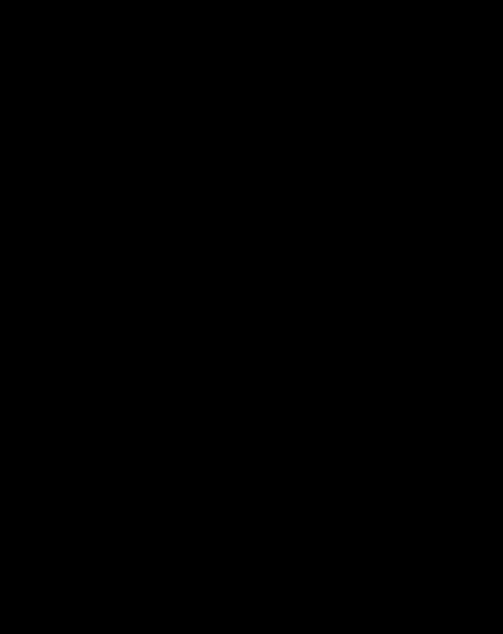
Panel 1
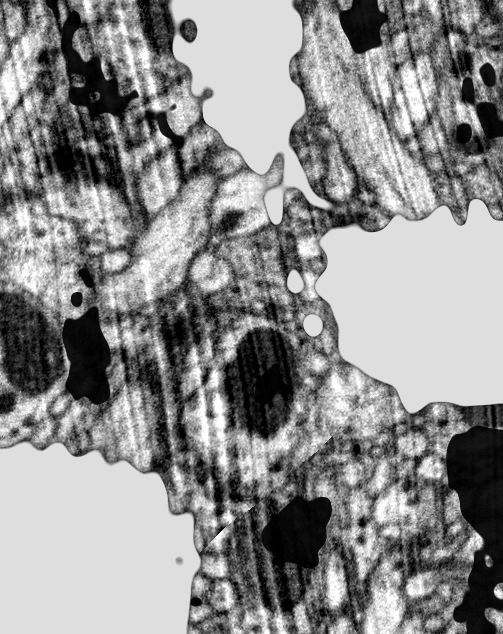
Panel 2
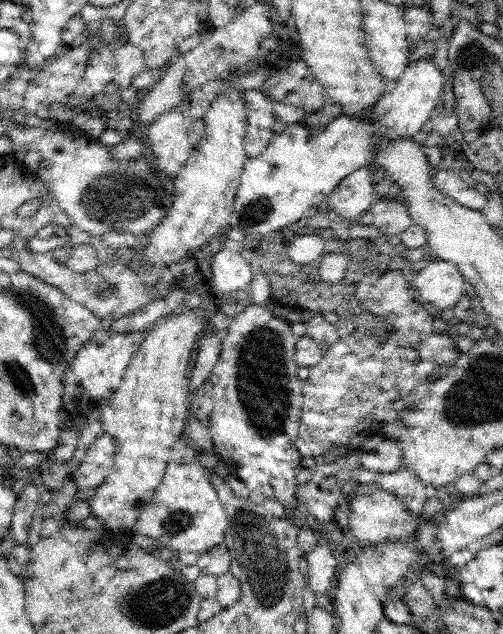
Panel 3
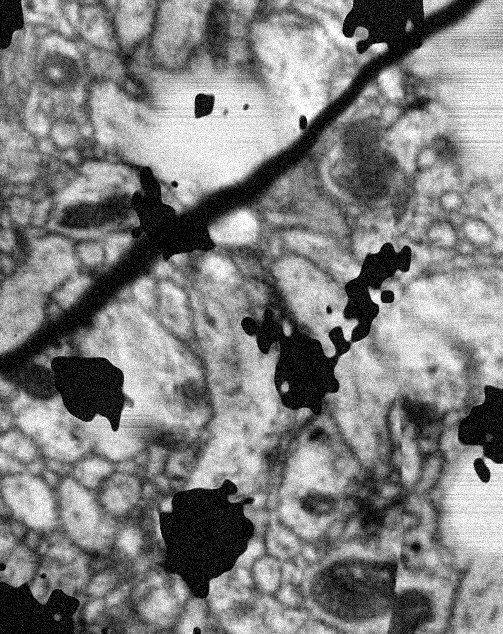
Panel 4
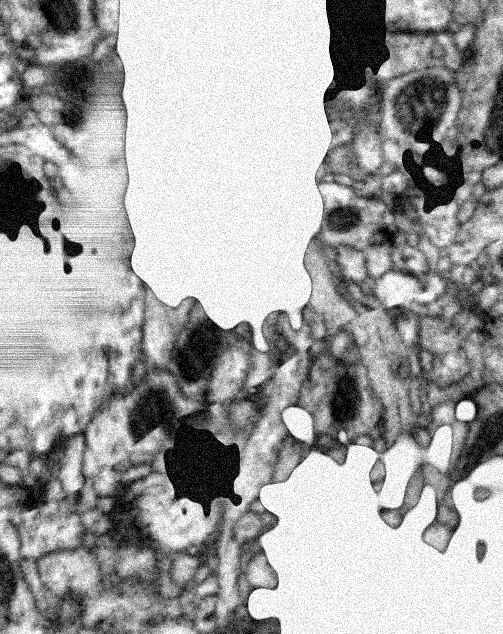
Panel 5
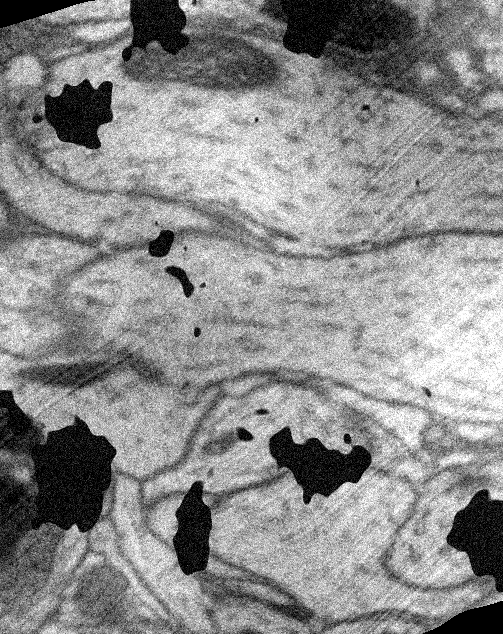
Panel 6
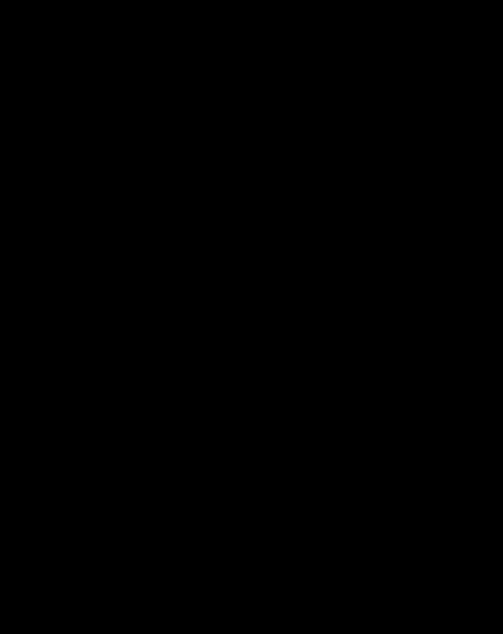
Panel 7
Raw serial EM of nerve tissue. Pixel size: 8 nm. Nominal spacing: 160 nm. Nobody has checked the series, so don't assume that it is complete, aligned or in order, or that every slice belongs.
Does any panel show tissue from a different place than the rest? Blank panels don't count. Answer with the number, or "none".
6

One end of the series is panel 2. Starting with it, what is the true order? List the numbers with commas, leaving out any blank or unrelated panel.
2, 3, 4, 5

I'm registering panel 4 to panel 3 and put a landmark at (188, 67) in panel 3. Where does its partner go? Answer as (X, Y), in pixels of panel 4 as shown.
(335, 59)

